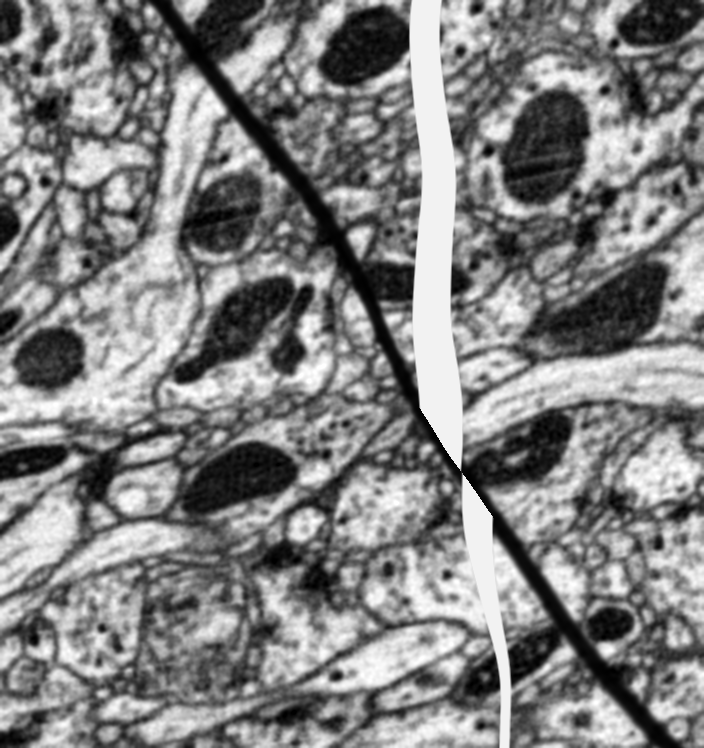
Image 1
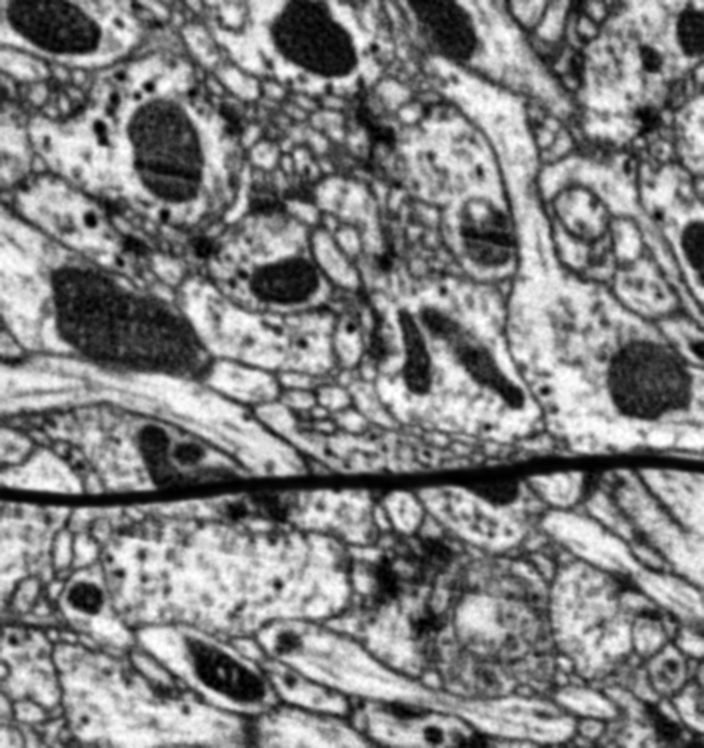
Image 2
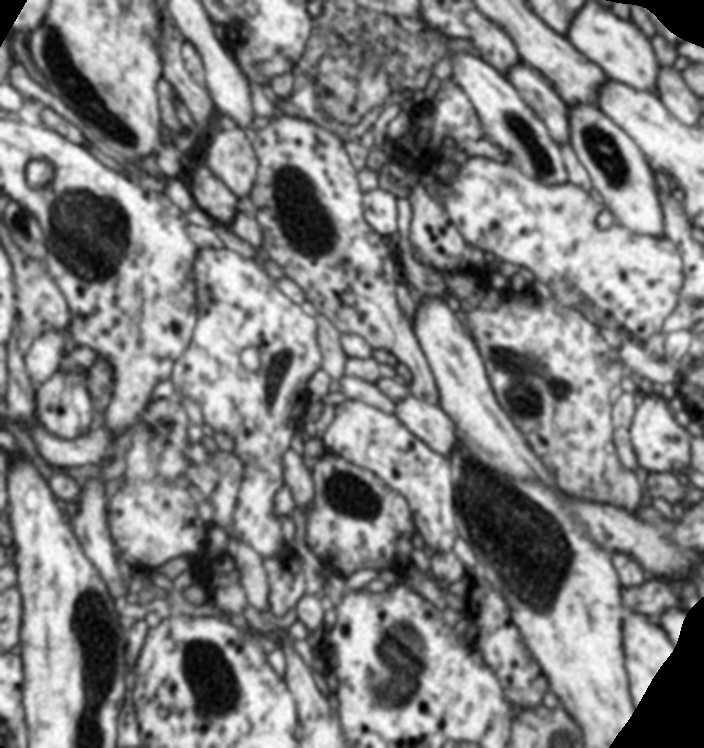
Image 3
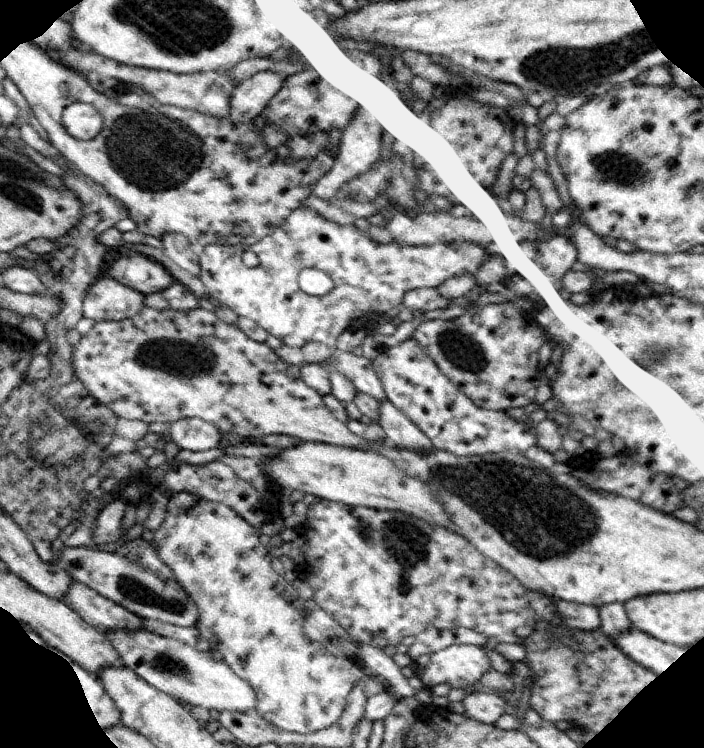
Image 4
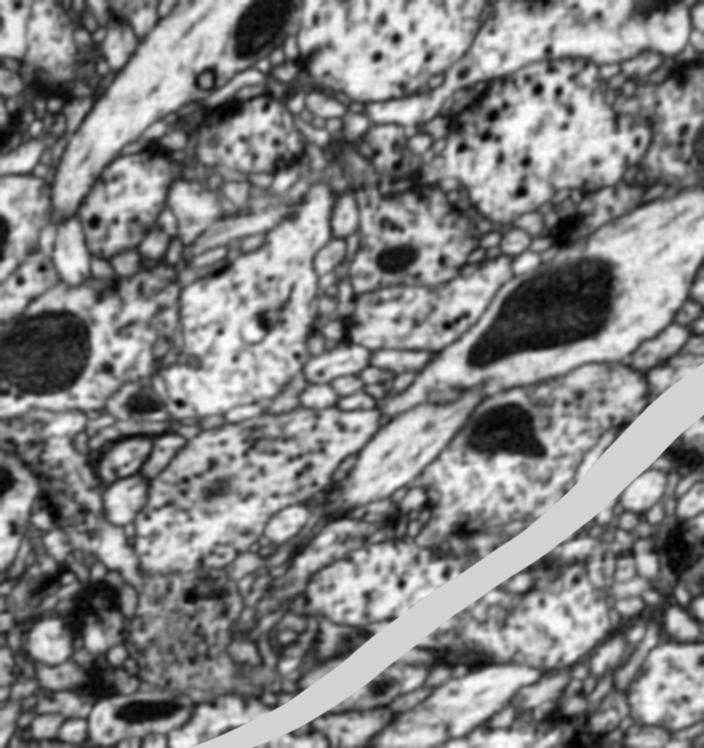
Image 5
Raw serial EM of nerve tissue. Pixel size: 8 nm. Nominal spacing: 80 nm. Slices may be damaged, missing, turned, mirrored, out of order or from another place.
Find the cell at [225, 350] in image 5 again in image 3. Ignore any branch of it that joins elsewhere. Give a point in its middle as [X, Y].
[263, 412]

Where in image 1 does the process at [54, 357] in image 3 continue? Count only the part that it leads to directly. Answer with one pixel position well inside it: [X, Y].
[71, 206]

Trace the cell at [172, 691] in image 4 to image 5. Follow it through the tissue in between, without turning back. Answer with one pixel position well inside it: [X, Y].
[456, 709]

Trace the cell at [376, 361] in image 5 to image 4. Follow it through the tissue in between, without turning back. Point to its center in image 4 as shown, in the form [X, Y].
[401, 431]

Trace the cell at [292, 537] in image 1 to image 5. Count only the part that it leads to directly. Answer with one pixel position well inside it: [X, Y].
[286, 524]

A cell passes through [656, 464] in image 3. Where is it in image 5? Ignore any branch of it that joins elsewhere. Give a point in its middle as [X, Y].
[645, 490]

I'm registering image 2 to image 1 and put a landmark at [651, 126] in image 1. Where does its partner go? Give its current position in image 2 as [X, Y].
[65, 132]

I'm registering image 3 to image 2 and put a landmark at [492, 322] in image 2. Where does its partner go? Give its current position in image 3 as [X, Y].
[195, 362]

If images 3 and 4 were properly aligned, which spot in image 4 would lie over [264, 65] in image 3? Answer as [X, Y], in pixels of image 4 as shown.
[28, 353]

